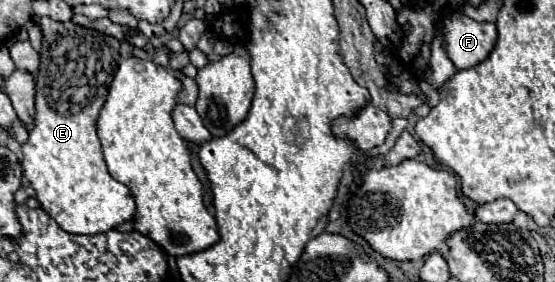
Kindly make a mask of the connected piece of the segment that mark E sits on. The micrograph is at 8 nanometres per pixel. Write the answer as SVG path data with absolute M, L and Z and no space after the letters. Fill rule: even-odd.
M37 18L43 32L41 66L35 76L35 128L29 132L29 140L23 144L23 178L35 188L37 200L43 210L57 220L57 224L71 234L99 234L117 228L119 224L133 220L135 200L125 184L117 182L103 160L101 142L97 138L97 116L103 108L109 86L117 72L121 40L101 34L97 30L79 26L75 22L57 22L53 18Z

